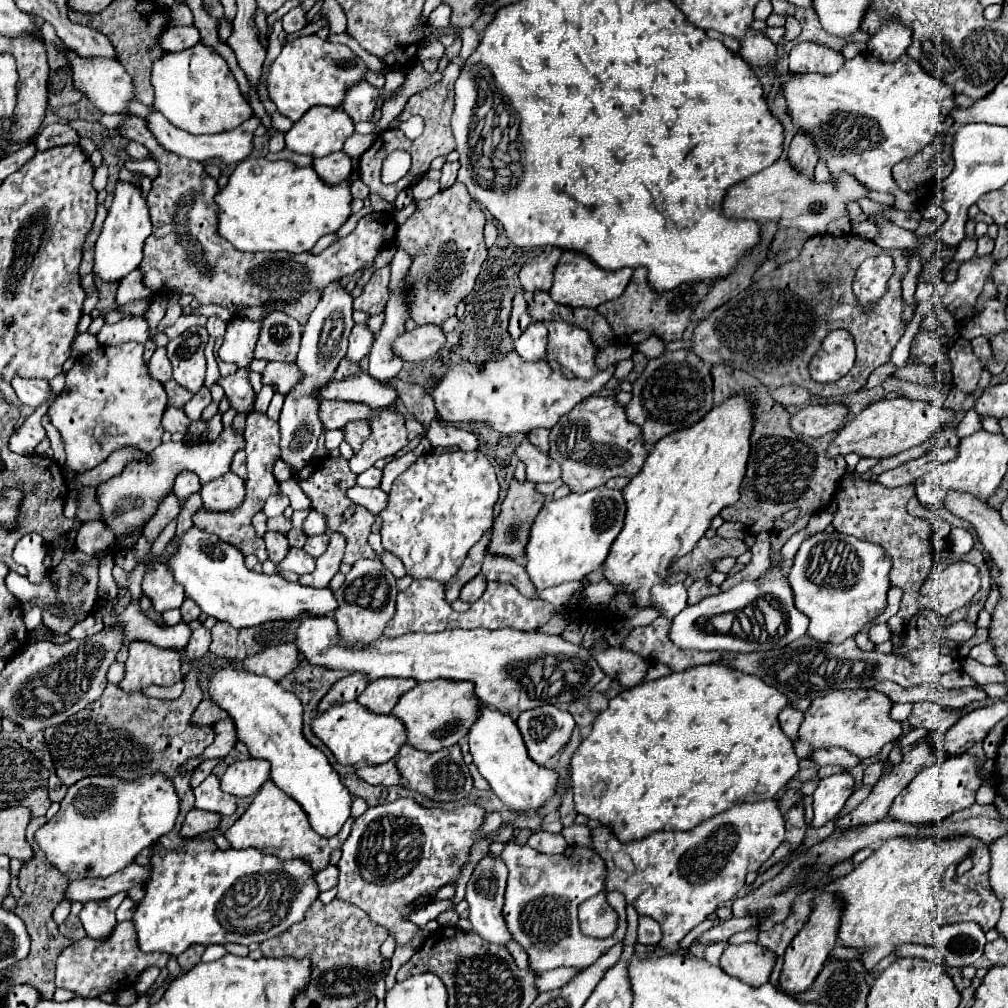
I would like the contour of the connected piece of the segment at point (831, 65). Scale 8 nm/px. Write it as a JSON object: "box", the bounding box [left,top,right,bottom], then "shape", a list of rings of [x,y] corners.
{"box":[788,43,844,75],"shape":[[[798,43],[788,59],[790,59],[790,73],[794,75],[802,73],[830,75],[836,73],[844,63],[842,53],[812,43]]]}

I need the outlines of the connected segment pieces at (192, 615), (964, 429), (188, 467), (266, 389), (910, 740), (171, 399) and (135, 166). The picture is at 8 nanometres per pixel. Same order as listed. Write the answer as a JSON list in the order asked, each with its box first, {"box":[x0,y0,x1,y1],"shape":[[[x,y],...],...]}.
[{"box":[180,599,200,623],"shape":[[[186,599],[186,601],[182,603],[180,611],[182,611],[182,621],[184,621],[184,623],[194,621],[194,619],[198,619],[198,615],[200,615],[200,607],[198,607],[192,599]]]},{"box":[956,409,982,439],"shape":[[[970,409],[970,411],[964,415],[964,419],[956,425],[956,435],[958,435],[958,439],[964,439],[964,437],[968,437],[968,435],[980,431],[980,429],[982,429],[980,417],[976,417],[976,411]]]},{"box":[96,425,246,541],"shape":[[[232,425],[224,427],[222,433],[212,441],[198,441],[192,445],[180,443],[162,443],[152,451],[146,459],[142,461],[130,461],[118,475],[110,477],[108,481],[102,481],[96,487],[96,501],[102,507],[102,517],[100,521],[112,529],[116,541],[126,539],[126,531],[142,531],[146,523],[156,515],[160,503],[164,501],[166,495],[172,493],[174,479],[182,471],[194,471],[202,483],[208,483],[212,479],[222,477],[224,473],[230,471],[232,457],[246,447],[246,439],[242,433],[234,431]]]},{"box":[254,385,275,413],"shape":[[[263,385],[260,392],[257,394],[254,409],[260,413],[266,413],[268,405],[275,391],[270,385]]]},{"box":[898,729,928,747],"shape":[[[912,729],[906,737],[898,739],[898,747],[912,747],[912,745],[920,743],[924,737],[928,737],[928,731],[926,729]]]},{"box":[164,379,192,407],"shape":[[[172,379],[164,385],[164,389],[168,395],[168,407],[182,407],[192,397],[192,393],[188,393],[186,389],[180,389],[180,385],[176,385],[176,381],[172,381]]]},{"box":[126,159,158,179],"shape":[[[128,159],[126,169],[132,171],[132,173],[142,173],[142,175],[146,175],[150,179],[156,179],[156,173],[158,173],[158,165],[156,165],[154,159],[144,159],[144,161]]]}]

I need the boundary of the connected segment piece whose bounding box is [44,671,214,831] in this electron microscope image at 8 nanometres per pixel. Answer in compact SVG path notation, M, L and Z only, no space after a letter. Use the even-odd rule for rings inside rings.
M192 671L186 677L186 689L180 699L164 701L152 699L142 693L124 693L118 685L106 685L104 693L80 713L44 731L50 745L50 753L56 765L56 775L64 785L74 785L76 781L92 775L120 777L122 781L134 781L146 773L164 773L178 797L180 813L176 817L176 831L184 823L182 817L194 807L194 791L190 787L190 773L178 773L178 767L192 757L198 757L212 741L212 727L194 727L190 717L198 703L202 701L202 689L198 687L198 673Z

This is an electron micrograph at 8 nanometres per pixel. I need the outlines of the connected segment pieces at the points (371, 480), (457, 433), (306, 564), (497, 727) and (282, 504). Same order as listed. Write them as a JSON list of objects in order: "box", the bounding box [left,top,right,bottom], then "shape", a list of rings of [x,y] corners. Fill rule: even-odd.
[{"box":[356,467,382,487],"shape":[[[370,467],[358,475],[356,483],[362,487],[380,487],[380,479],[382,479],[382,471],[376,467]]]},{"box":[426,415,478,451],"shape":[[[437,415],[426,435],[432,443],[432,447],[458,447],[462,451],[476,451],[478,449],[478,437],[470,435],[464,429],[458,429],[454,425],[442,427],[439,423],[440,417]]]},{"box":[278,547,316,575],"shape":[[[292,547],[288,557],[278,565],[278,571],[282,571],[282,569],[294,571],[298,575],[306,575],[306,573],[312,573],[316,569],[316,559],[308,557],[308,553],[304,553],[304,549]]]},{"box":[468,705,558,813],"shape":[[[482,705],[478,719],[468,731],[468,743],[470,743],[472,761],[478,767],[480,775],[490,783],[492,791],[510,809],[532,813],[540,809],[552,797],[556,781],[558,781],[558,773],[536,765],[528,757],[522,735],[516,727],[516,721],[510,715],[504,715],[496,709]]]},{"box":[264,493,290,517],"shape":[[[276,493],[276,495],[272,495],[272,497],[266,501],[264,513],[266,513],[266,517],[276,517],[276,515],[282,515],[288,505],[290,505],[288,497],[282,495],[282,493]]]}]

